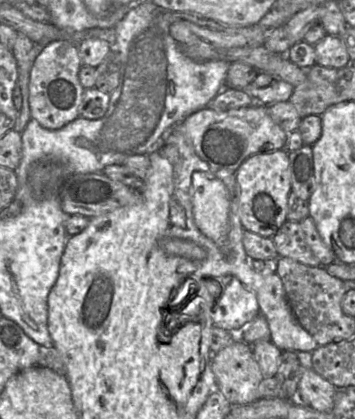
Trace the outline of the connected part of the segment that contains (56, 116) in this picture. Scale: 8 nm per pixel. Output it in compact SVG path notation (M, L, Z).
M71 40L47 44L36 57L29 75L29 105L31 118L42 127L61 129L80 116L80 104L85 91L79 80L81 67L78 44Z

